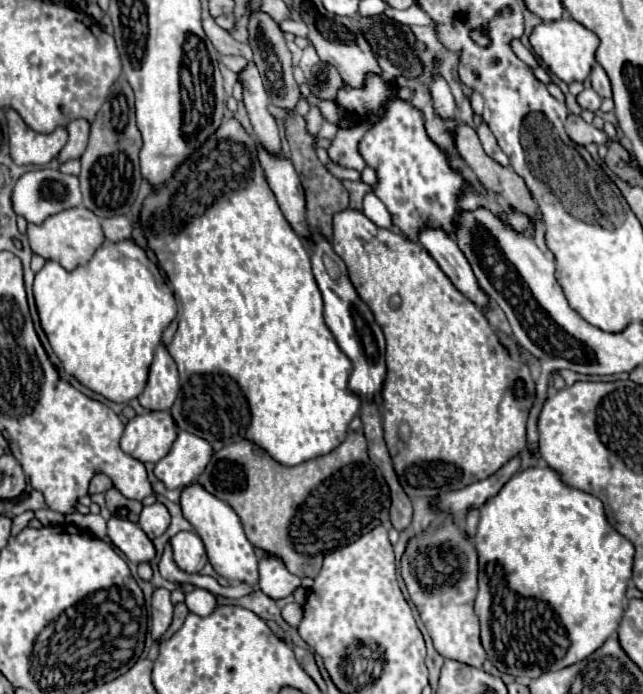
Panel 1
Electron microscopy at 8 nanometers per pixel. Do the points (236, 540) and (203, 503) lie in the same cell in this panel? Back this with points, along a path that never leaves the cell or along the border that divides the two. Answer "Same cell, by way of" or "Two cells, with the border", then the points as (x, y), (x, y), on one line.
Same cell, by way of (215, 511)

